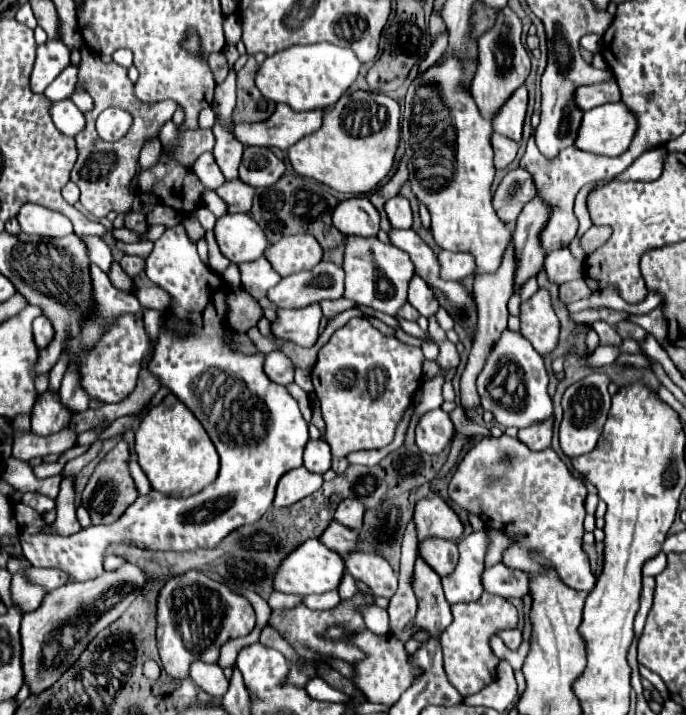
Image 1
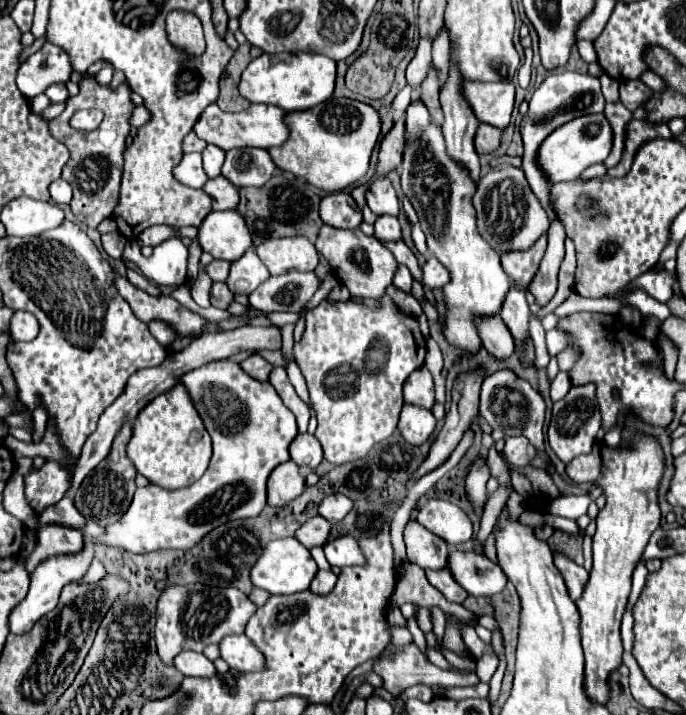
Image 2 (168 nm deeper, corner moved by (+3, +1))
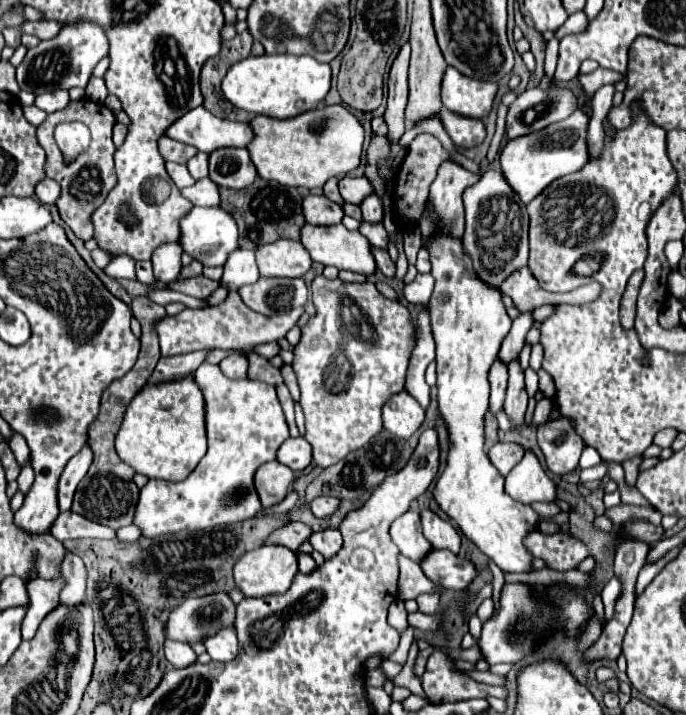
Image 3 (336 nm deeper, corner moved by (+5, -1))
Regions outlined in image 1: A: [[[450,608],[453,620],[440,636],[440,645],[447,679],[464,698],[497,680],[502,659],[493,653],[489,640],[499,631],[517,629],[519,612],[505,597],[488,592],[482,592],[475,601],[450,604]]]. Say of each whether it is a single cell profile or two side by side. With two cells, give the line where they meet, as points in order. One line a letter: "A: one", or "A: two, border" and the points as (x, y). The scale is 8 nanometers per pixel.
A: one

